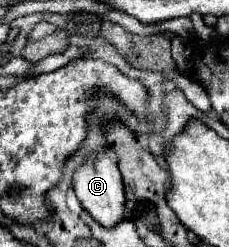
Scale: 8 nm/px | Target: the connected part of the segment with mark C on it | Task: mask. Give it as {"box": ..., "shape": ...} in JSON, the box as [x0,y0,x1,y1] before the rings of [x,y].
{"box":[73,155,125,229],"shape":[[[97,155],[97,159],[87,159],[83,167],[79,167],[73,175],[73,189],[83,209],[105,229],[117,227],[125,219],[125,185],[119,173],[117,163],[113,163],[107,155]]]}

